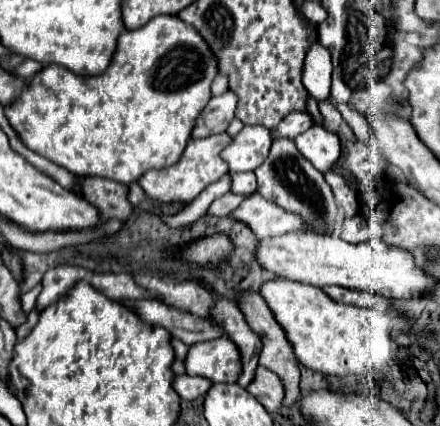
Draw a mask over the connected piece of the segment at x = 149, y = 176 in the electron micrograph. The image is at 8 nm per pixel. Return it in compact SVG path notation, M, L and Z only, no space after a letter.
M218 133L218 135L210 135L204 139L190 139L186 151L182 153L182 159L166 169L158 169L158 171L148 171L140 177L140 185L146 191L148 197L164 201L164 203L172 203L172 201L186 201L190 203L200 191L204 191L210 183L218 181L228 169L226 169L226 161L222 161L220 153L226 145L230 145L232 137L228 133Z

